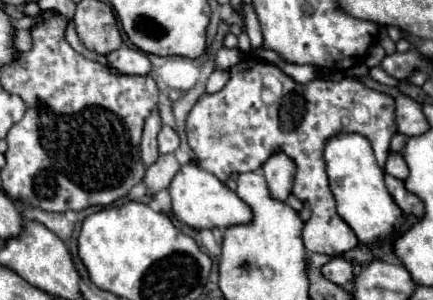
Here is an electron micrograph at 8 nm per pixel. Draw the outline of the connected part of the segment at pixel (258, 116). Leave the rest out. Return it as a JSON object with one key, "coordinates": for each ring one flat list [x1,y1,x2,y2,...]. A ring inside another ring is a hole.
{"coordinates":[[246,57,228,71,228,83,214,95,202,95,202,99,198,99,186,119,188,145,192,147,192,151,196,151,198,165,204,171,216,175,220,181,226,181,230,173,258,171,270,155,274,155,276,151,284,151,296,163,294,195,302,203,308,203,312,209,312,217,304,225,306,251,342,255,354,249,358,245,358,239,356,235,350,235,350,227,336,213,334,197,330,193,326,169,322,163,322,147,326,145,326,139,330,139,338,131,362,133,370,139,378,165,384,167,390,139,396,133,394,99,348,77,342,81,314,79,300,85,284,75,278,67],[268,73,282,83,282,99,274,101,272,105,266,105,262,101,262,79],[354,105,364,105,368,109,368,123,358,123,354,119]]}

